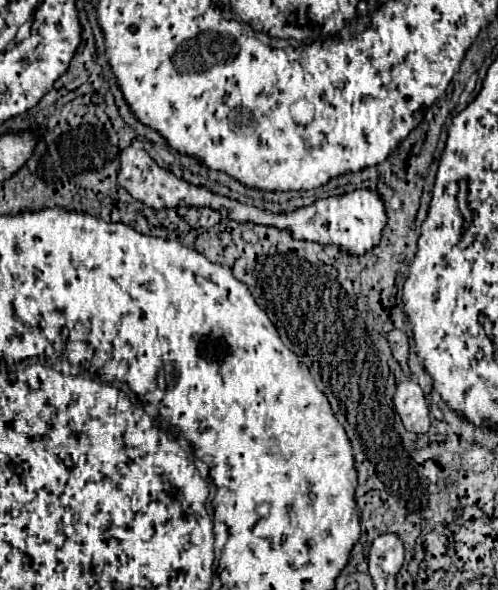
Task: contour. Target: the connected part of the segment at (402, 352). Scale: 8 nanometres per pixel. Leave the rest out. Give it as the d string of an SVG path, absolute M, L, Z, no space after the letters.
M392 330L388 334L388 342L390 342L392 354L400 362L404 374L410 376L410 368L408 368L408 336L402 330Z

